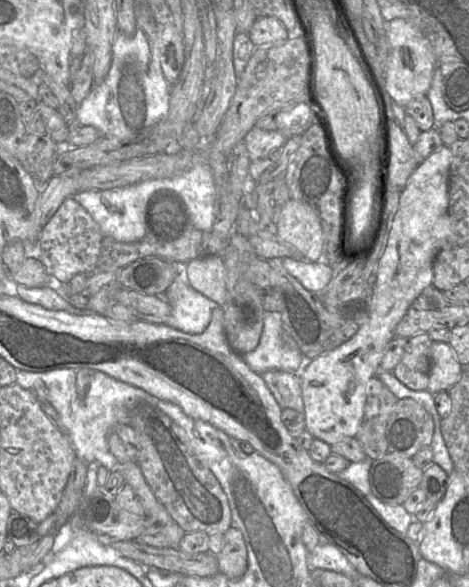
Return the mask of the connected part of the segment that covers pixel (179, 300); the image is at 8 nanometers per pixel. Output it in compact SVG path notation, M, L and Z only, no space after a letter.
M171 263L175 278L163 295L156 295L164 297L171 307L165 324L186 333L200 334L209 325L212 310L217 304L190 285L186 263Z

